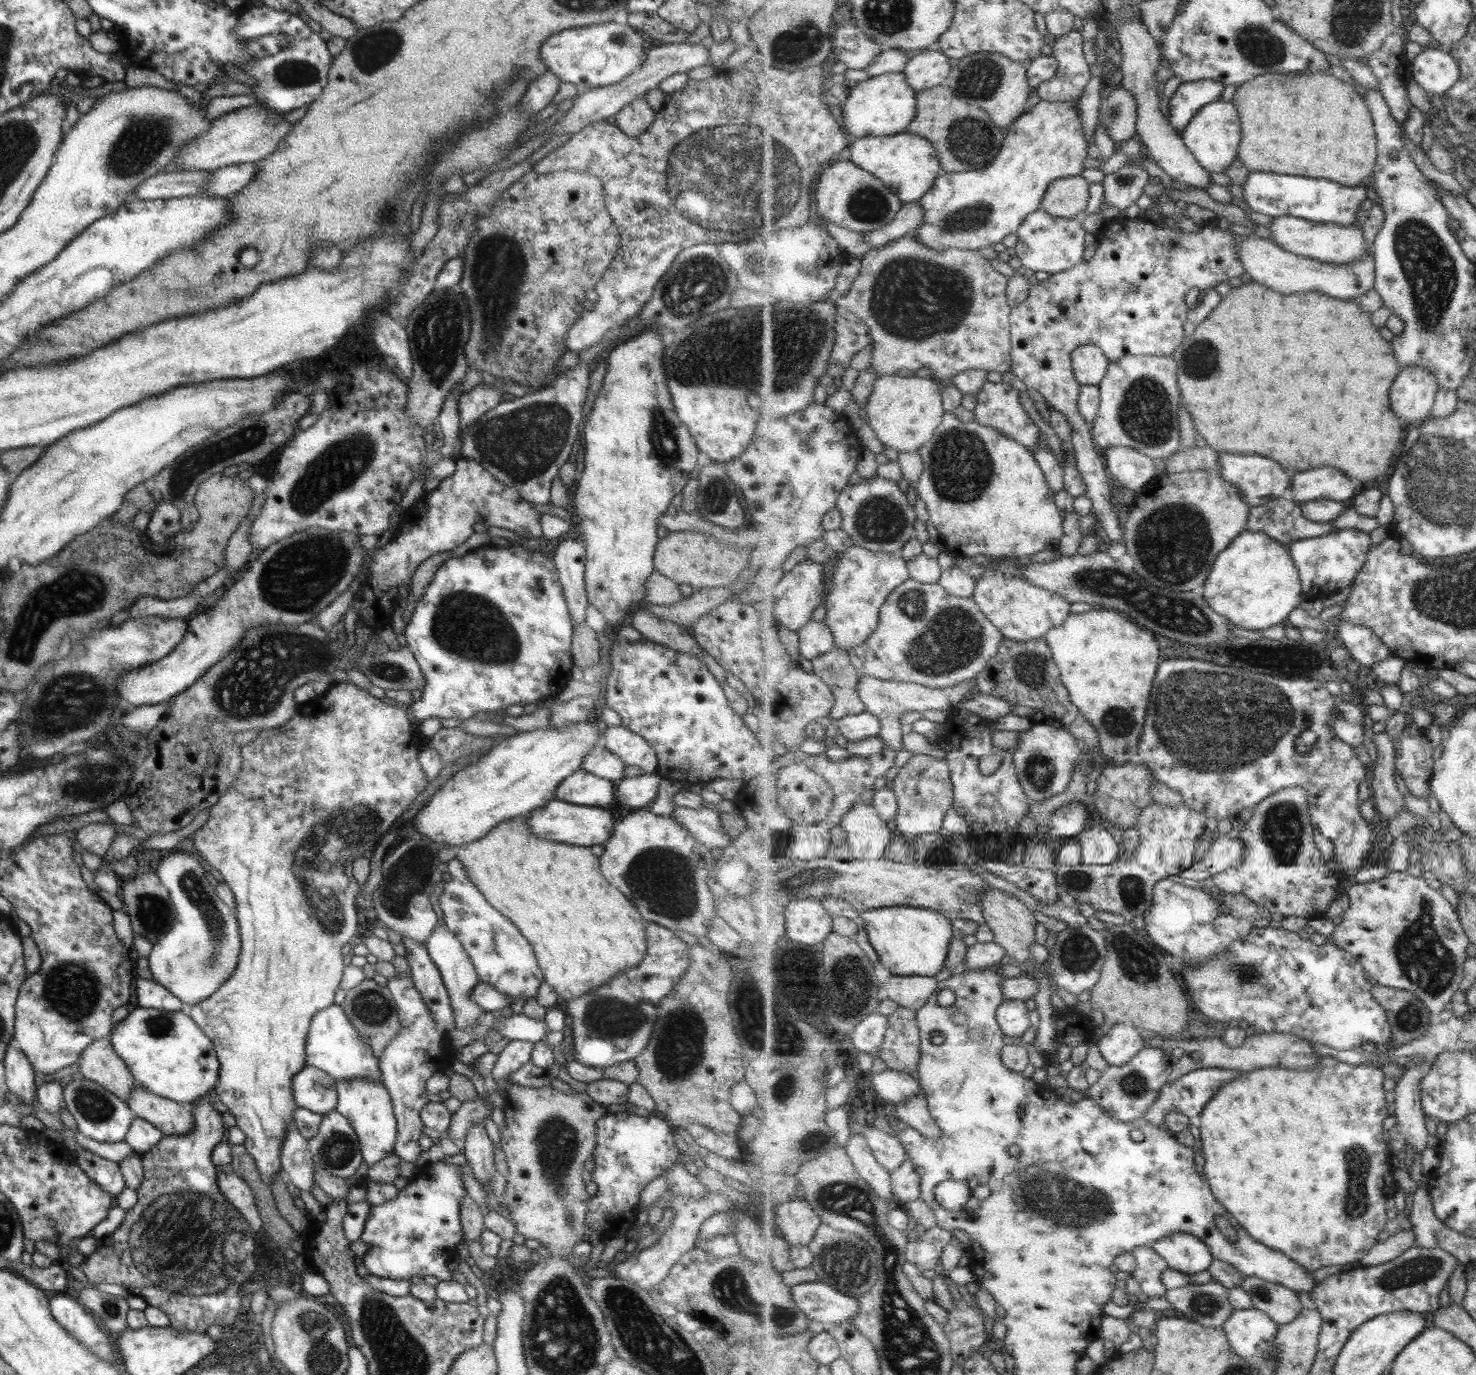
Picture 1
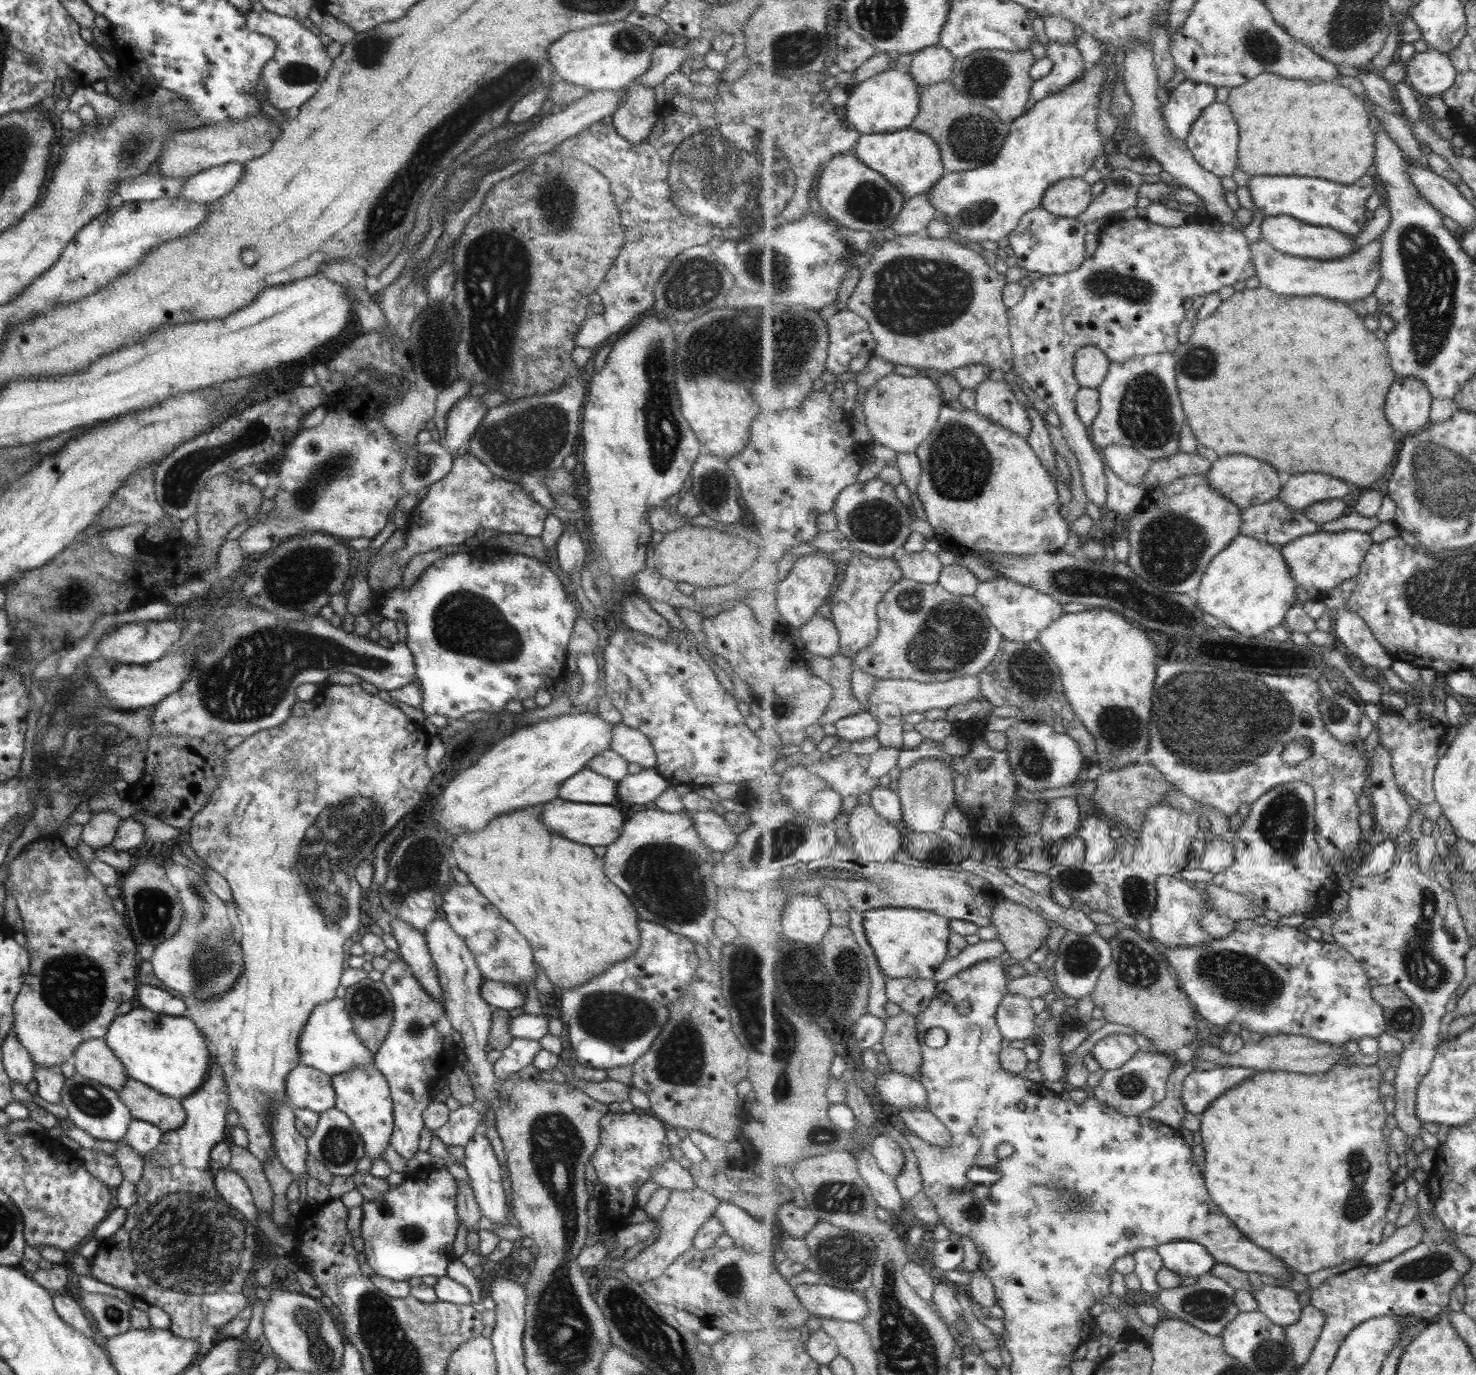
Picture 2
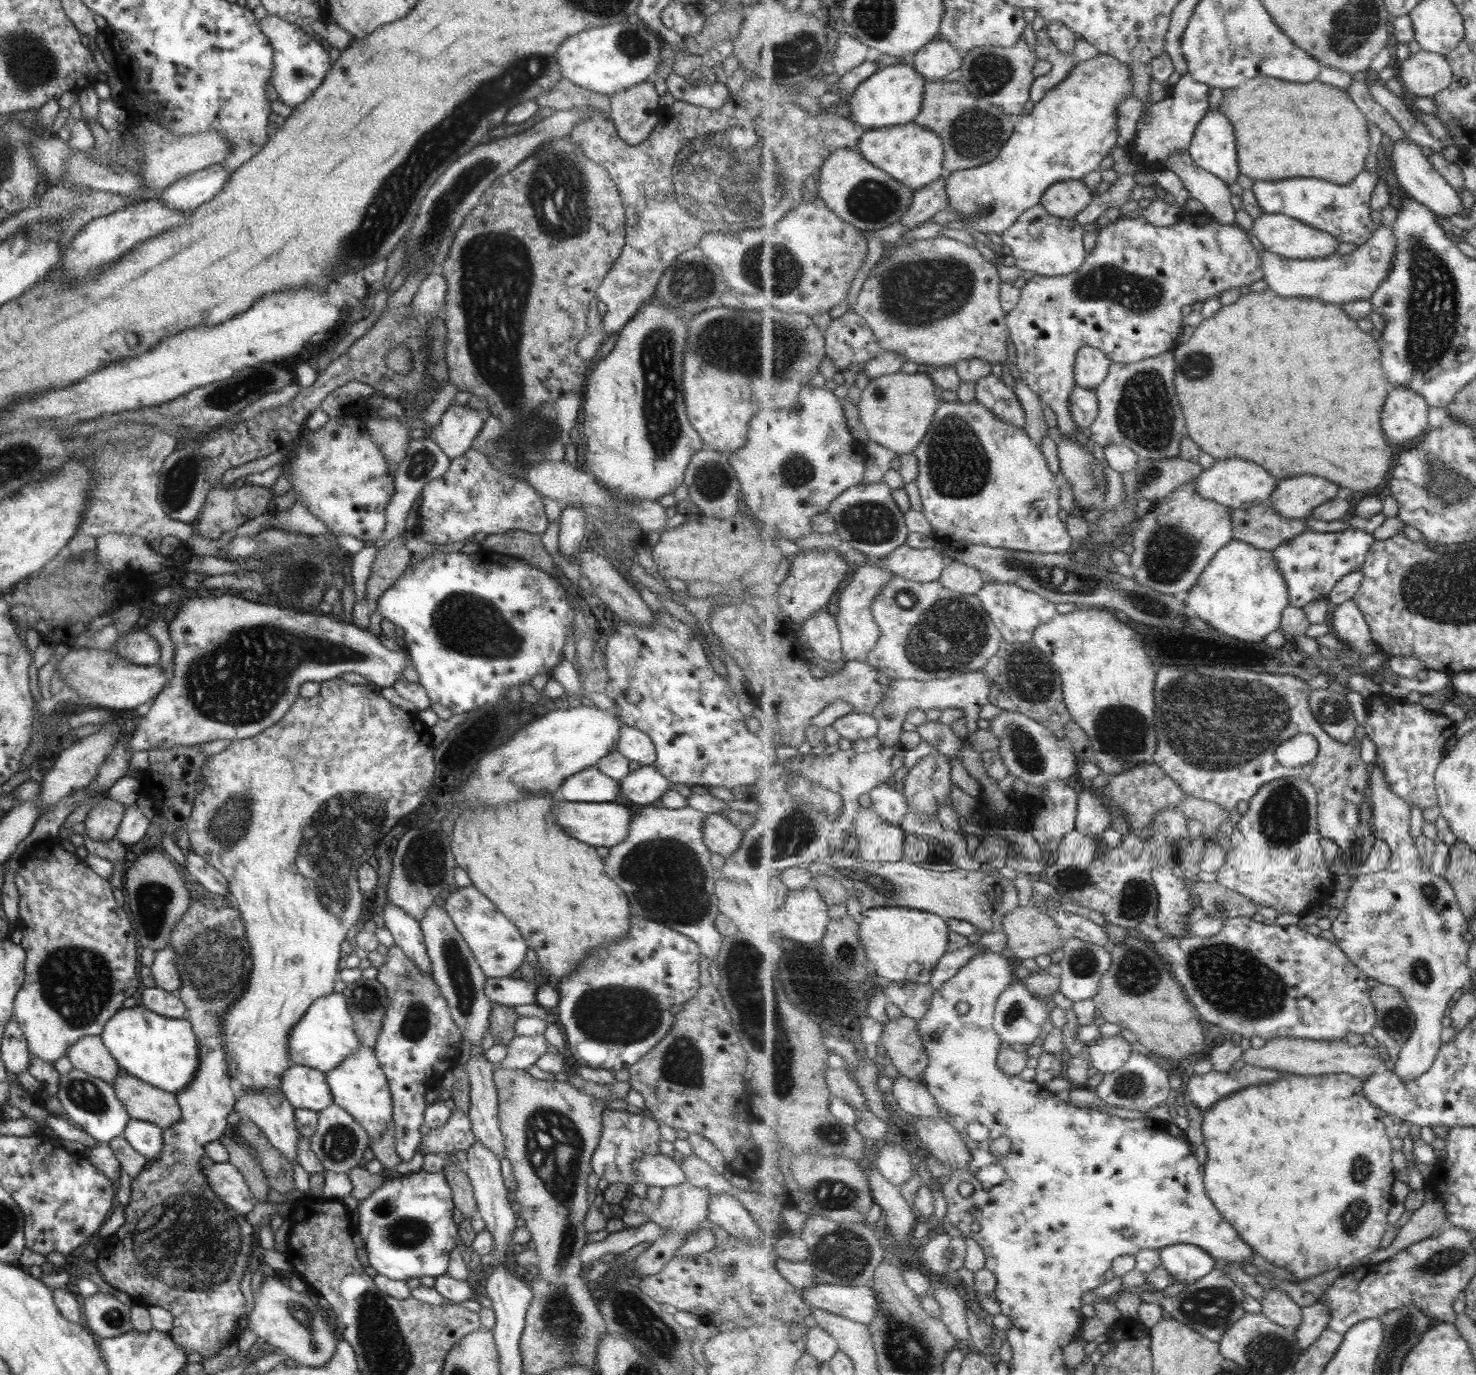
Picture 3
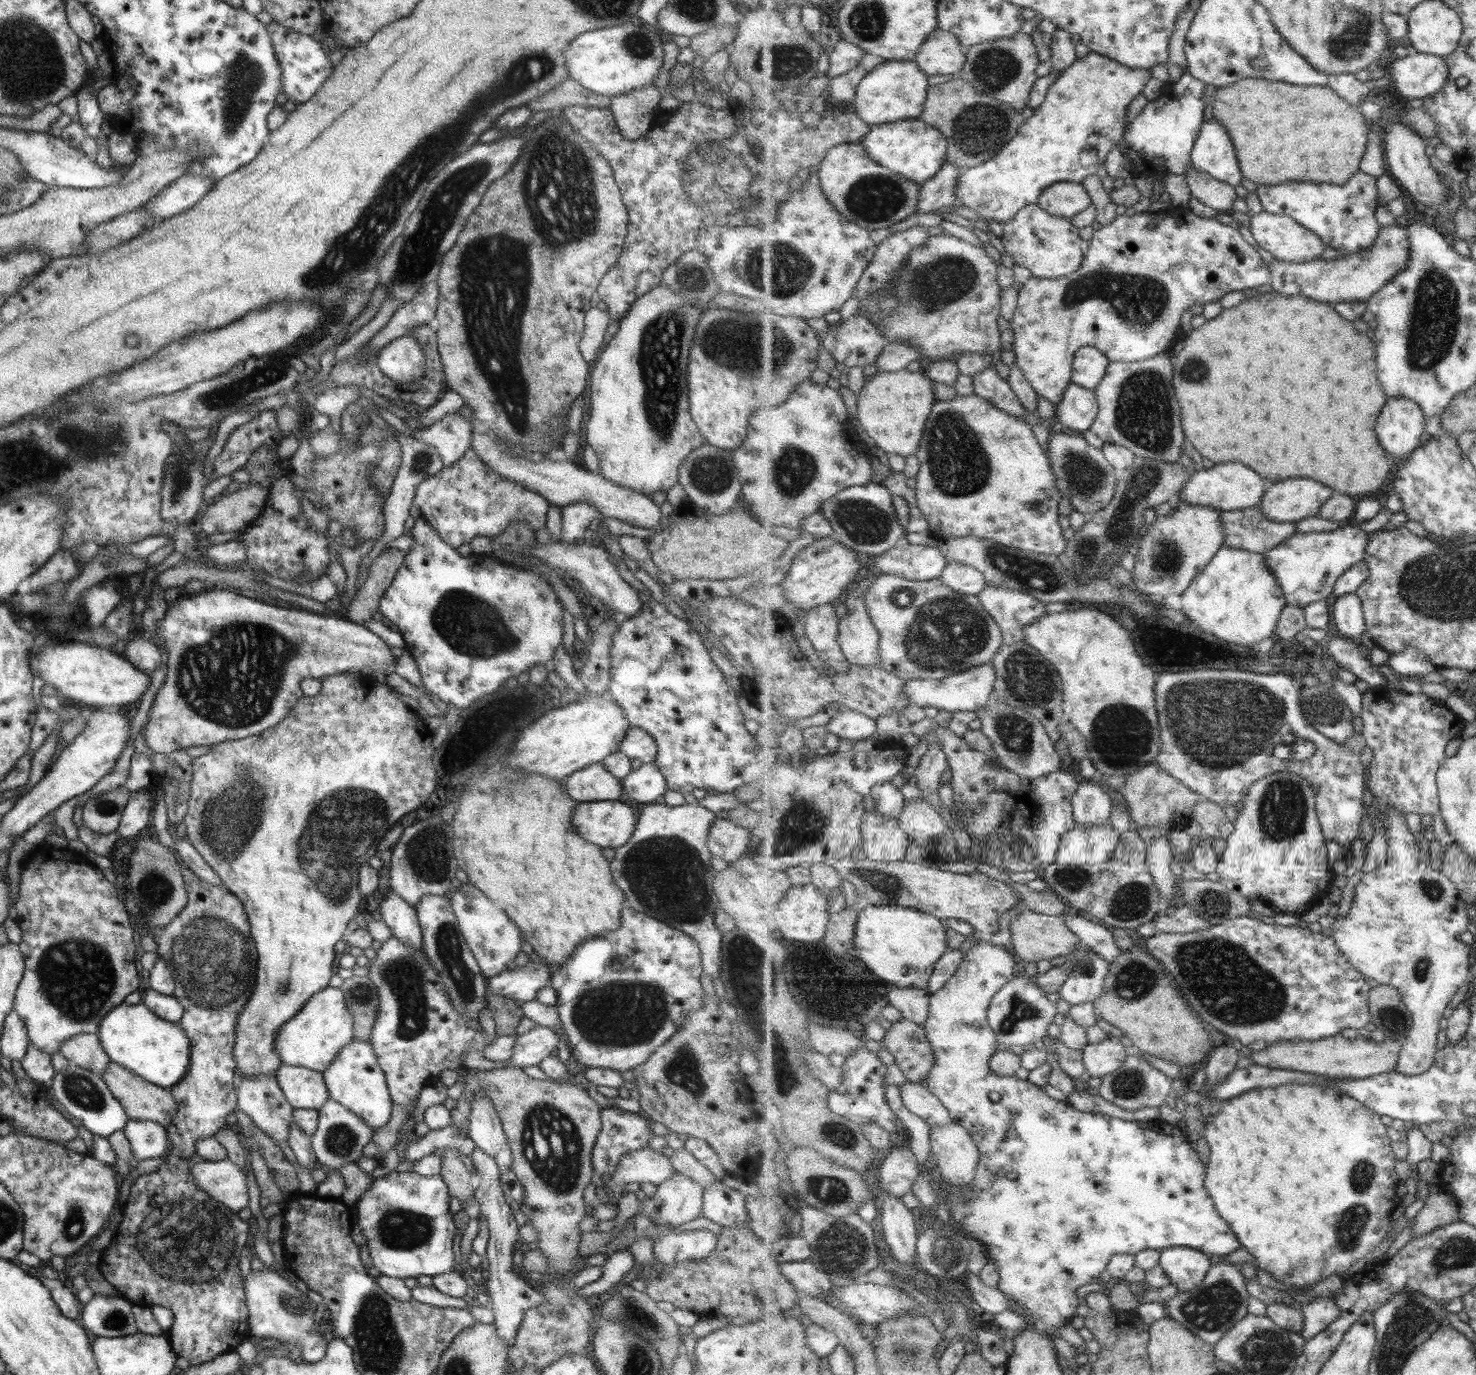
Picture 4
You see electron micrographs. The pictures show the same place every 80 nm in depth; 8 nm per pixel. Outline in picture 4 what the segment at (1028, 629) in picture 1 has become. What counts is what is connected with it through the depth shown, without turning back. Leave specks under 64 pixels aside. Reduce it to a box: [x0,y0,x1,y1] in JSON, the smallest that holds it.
[978,587,1049,645]

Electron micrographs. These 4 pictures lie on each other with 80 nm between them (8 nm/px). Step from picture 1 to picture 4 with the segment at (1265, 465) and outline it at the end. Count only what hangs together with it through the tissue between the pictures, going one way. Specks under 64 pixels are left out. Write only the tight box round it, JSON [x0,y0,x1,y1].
[1179,462,1269,511]

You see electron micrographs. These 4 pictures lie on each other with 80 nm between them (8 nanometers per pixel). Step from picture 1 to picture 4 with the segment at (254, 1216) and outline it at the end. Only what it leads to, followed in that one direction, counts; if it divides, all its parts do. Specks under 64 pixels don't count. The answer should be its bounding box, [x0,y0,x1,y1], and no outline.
[189,1160,247,1213]

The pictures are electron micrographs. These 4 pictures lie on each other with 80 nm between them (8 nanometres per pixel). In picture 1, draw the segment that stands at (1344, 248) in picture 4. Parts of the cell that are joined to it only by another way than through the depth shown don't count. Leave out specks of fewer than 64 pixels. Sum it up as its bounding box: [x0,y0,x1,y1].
[1242,171,1367,226]

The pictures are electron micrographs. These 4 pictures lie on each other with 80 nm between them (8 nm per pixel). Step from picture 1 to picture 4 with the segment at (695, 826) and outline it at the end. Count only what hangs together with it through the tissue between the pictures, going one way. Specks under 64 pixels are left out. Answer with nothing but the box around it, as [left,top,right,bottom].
[706,815,749,863]

